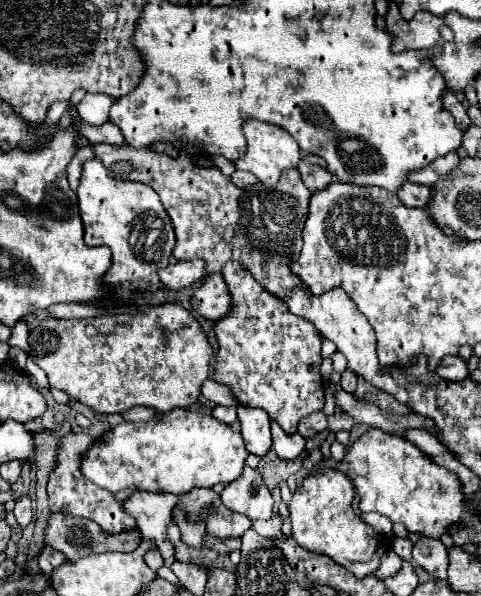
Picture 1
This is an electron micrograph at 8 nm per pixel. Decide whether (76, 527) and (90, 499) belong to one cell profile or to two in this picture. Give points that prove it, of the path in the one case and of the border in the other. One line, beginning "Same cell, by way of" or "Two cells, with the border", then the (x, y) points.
Two cells, with the border (51, 512), (63, 512), (64, 514), (80, 516), (80, 518), (87, 518), (99, 524), (102, 530), (106, 532), (118, 533)

